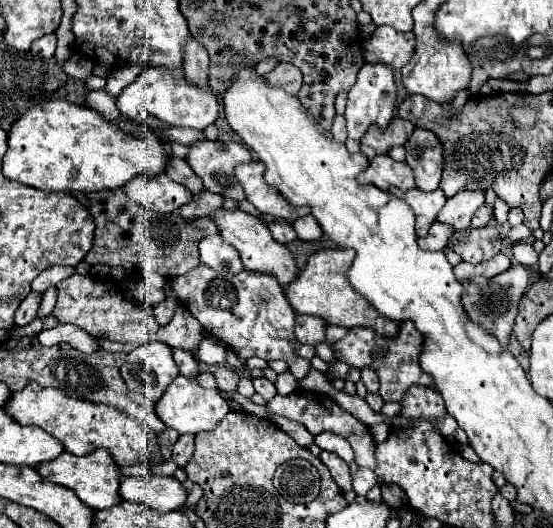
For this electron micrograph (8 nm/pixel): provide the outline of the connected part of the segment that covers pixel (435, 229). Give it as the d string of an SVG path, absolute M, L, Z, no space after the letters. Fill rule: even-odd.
M434 221L428 235L418 239L418 245L424 251L442 251L448 245L448 239L452 237L452 233L454 233L454 227L440 223L440 221Z

